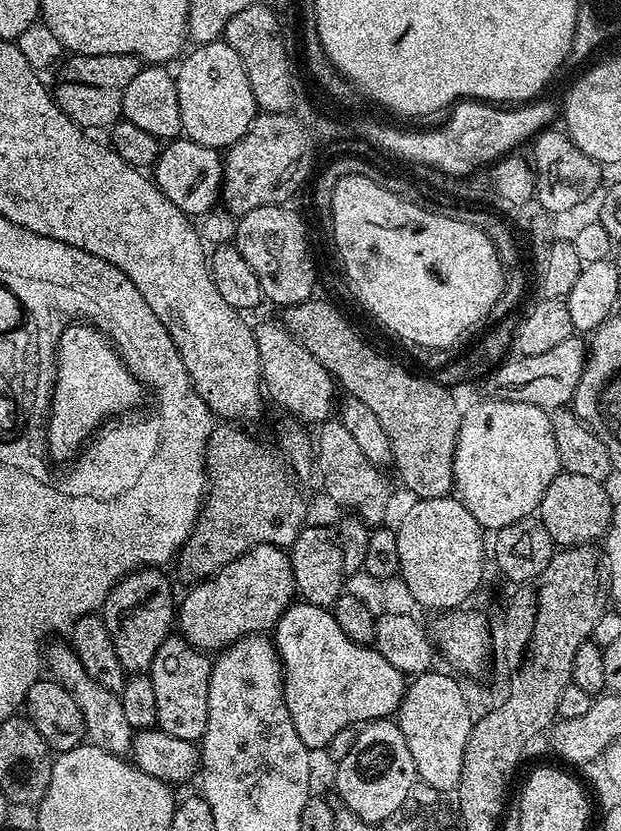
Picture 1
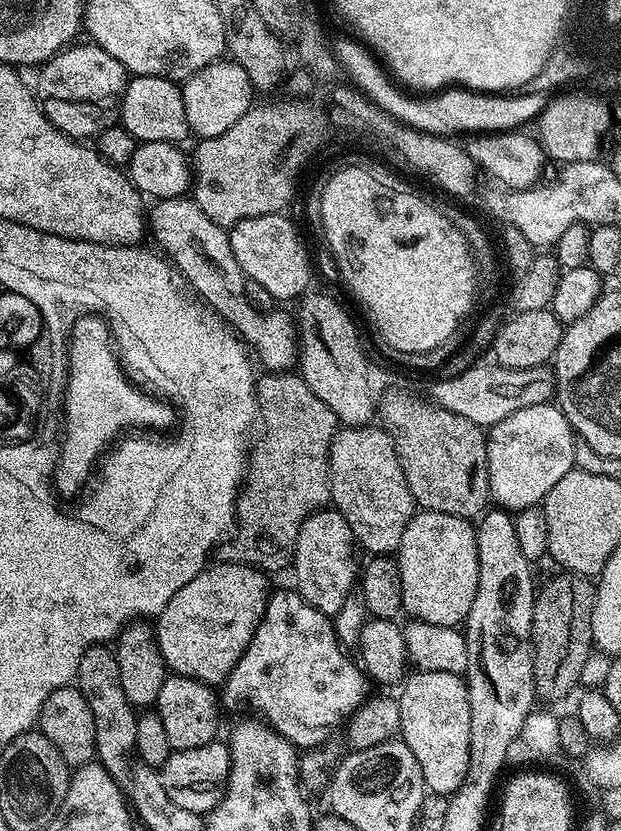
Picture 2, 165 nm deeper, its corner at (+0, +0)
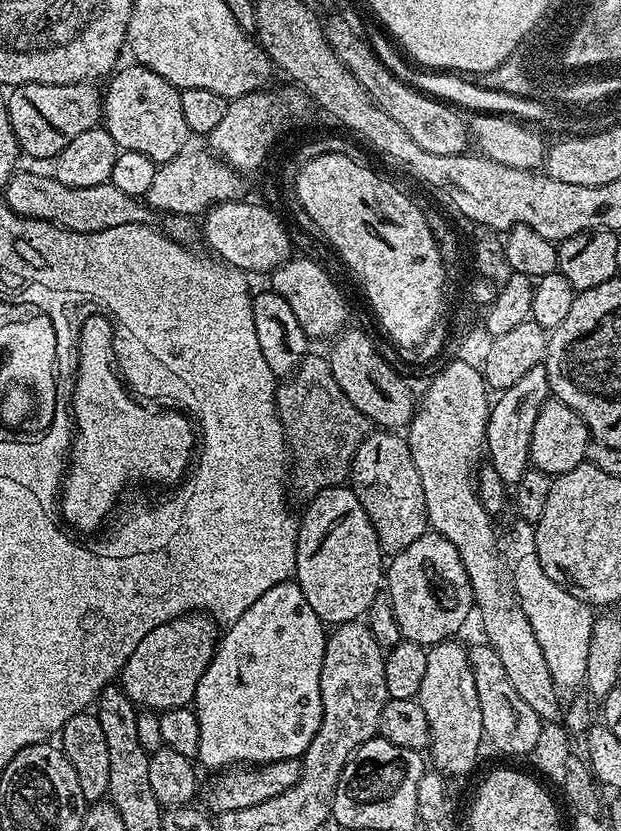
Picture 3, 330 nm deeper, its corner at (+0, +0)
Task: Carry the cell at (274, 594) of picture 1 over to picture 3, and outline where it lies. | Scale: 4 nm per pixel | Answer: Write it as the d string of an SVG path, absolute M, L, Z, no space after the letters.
M207 614L179 616L162 626L154 626L134 654L126 662L118 677L119 687L141 709L153 709L158 713L171 708L183 708L196 699L198 682L206 674L206 666L216 653L218 643L217 621Z

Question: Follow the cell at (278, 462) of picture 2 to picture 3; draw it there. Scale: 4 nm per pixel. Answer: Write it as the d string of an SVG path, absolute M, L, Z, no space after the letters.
M323 355L305 356L300 367L277 387L276 413L282 422L284 441L288 443L288 455L292 459L290 488L295 495L297 492L301 496L301 501L307 502L322 490L343 485L349 479L355 452L370 432L370 421L362 414L362 410L358 410L358 406L354 406L354 402L350 402L350 398L346 398L346 394L342 394L342 386L338 386L332 367Z

